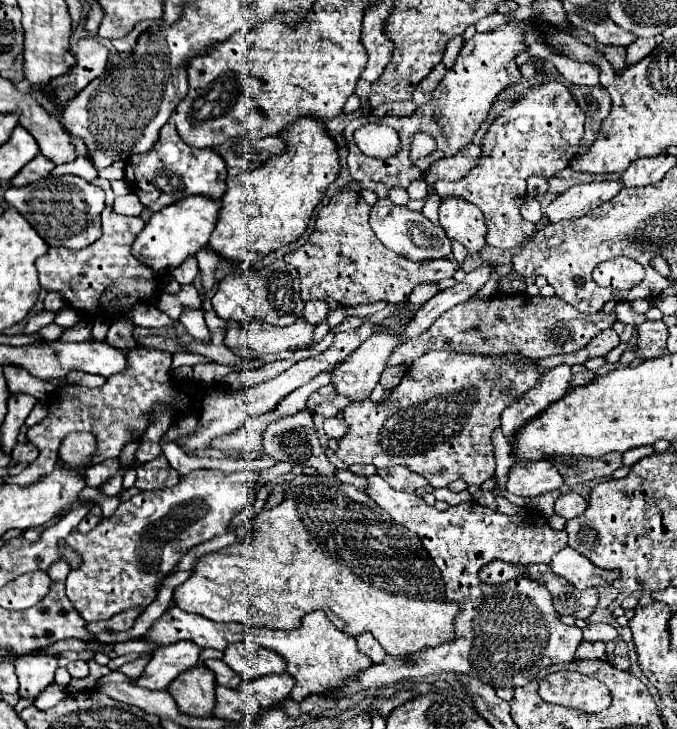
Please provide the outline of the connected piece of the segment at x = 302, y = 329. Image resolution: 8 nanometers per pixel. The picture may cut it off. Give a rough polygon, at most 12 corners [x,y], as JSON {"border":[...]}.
{"border":[[300,318],[276,328],[252,320],[240,344],[278,354],[310,343],[314,326]]}

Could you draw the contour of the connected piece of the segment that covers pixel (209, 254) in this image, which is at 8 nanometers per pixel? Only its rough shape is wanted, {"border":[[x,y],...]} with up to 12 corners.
{"border":[[209,248],[197,254],[205,293],[211,291],[220,256]]}

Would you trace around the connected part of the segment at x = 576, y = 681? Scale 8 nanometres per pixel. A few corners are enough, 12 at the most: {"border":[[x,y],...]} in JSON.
{"border":[[578,672],[540,680],[550,704],[600,712],[610,706],[604,684]]}

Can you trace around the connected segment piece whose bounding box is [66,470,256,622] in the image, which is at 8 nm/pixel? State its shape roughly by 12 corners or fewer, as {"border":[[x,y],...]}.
{"border":[[194,470],[66,542],[86,622],[148,606],[254,504],[256,472]]}

